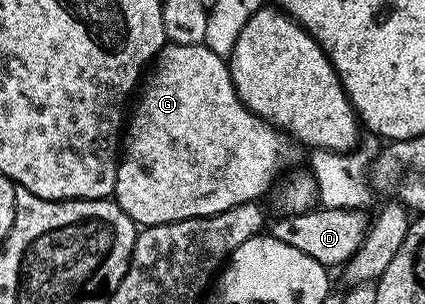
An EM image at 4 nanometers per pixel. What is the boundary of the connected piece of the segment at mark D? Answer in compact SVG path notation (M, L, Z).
M313 206L306 212L280 214L270 224L270 234L278 238L278 242L286 242L286 246L294 246L294 250L302 250L302 254L310 254L314 262L332 270L334 266L343 266L348 259L362 246L364 236L368 233L369 217L358 208L326 208Z

